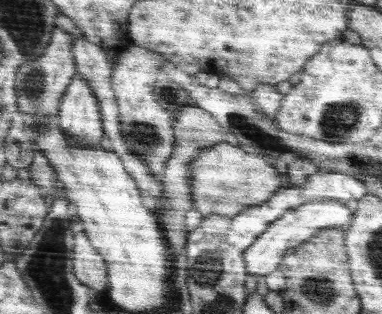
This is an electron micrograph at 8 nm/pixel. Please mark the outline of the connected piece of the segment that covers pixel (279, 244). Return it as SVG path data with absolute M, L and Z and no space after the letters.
M334 200L311 201L296 209L290 209L283 217L278 218L278 221L271 224L269 229L261 237L258 237L242 255L242 258L245 258L246 268L251 275L257 278L266 276L282 266L283 258L286 256L288 249L298 248L300 244L312 238L320 230L326 230L326 228L345 230L350 226L350 222L354 218L354 212L356 212L354 202L344 204Z

